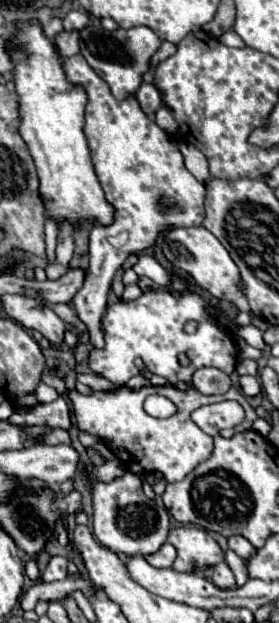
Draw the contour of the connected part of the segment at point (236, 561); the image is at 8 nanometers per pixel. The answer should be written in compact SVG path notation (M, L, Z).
M225 550L225 562L229 564L229 568L233 570L235 578L237 578L237 588L241 588L247 582L247 568L245 568L245 560L241 560L233 550Z

